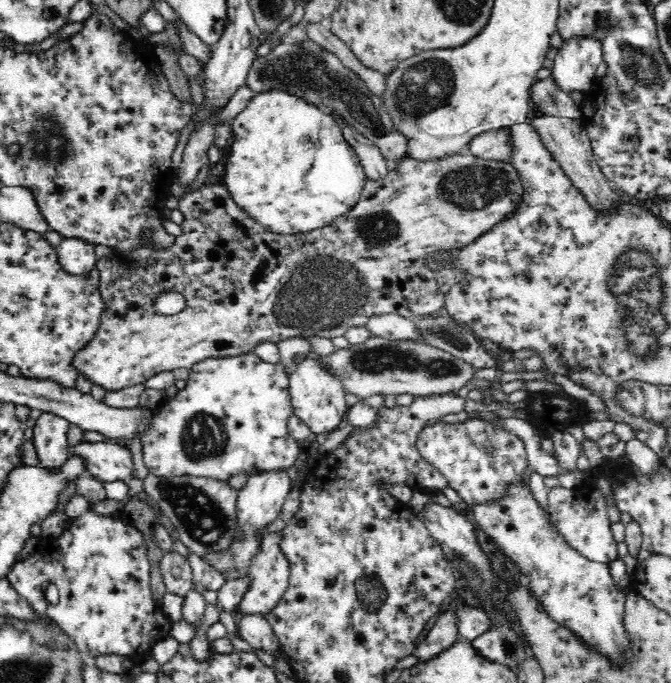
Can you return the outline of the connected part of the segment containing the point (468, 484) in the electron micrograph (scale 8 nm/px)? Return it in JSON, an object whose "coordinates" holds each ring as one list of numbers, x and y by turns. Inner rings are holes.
{"coordinates":[[468,418,466,422,438,422,424,426,416,436,415,446,428,464,441,470,451,488,459,492,466,504,480,504,501,491,504,482,527,474,528,464,522,439,506,431,495,430,482,421],[491,437,495,443,495,458,484,453,484,440],[494,459,494,462,492,460]]}

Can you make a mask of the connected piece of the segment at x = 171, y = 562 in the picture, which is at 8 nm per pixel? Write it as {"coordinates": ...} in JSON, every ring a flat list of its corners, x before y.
{"coordinates":[[164,553,161,567,168,592,184,598,193,583,193,570,189,561,178,553]]}

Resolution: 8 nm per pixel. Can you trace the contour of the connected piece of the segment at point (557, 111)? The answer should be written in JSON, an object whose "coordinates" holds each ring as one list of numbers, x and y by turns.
{"coordinates":[[552,78,537,79,531,86,534,109,544,116,560,118,582,117,576,102]]}

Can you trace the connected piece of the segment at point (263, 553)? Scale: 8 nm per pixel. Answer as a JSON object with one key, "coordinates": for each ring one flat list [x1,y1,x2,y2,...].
{"coordinates":[[278,534,265,536,259,543,259,548,250,556,248,566,244,566,246,572,246,592,243,592,236,610,244,617,264,617,272,614,272,611,282,600,284,591,289,582,288,561,281,556,280,549,276,548]]}

